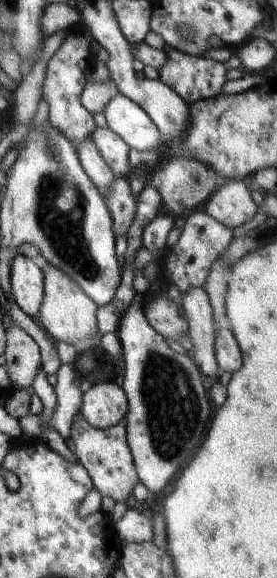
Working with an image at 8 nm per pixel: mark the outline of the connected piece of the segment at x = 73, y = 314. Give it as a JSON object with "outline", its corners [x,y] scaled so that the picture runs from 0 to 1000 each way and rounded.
{"outline":[[[155,443],[123,448],[159,474],[159,521],[144,529],[134,557],[166,571],[188,587],[209,593],[231,590],[260,597],[278,611],[318,611],[325,604],[365,604],[354,573],[350,535],[357,528],[325,517],[296,498],[256,481],[181,458]]]}

